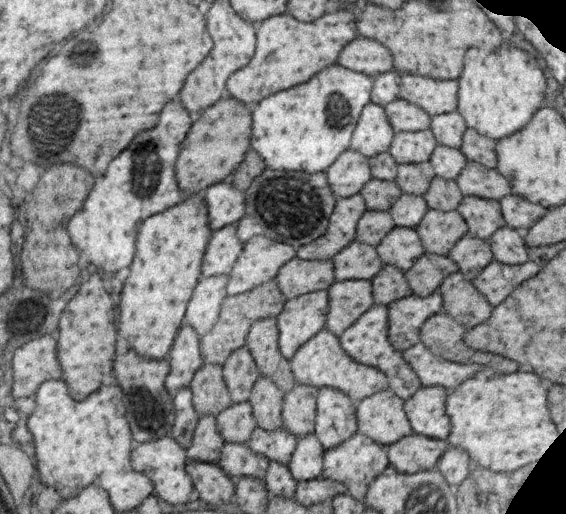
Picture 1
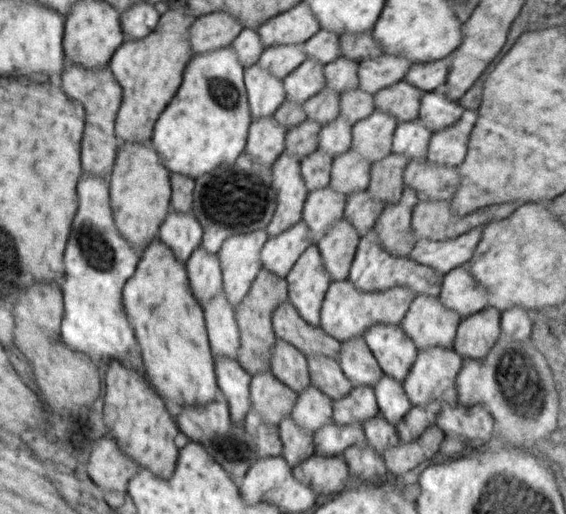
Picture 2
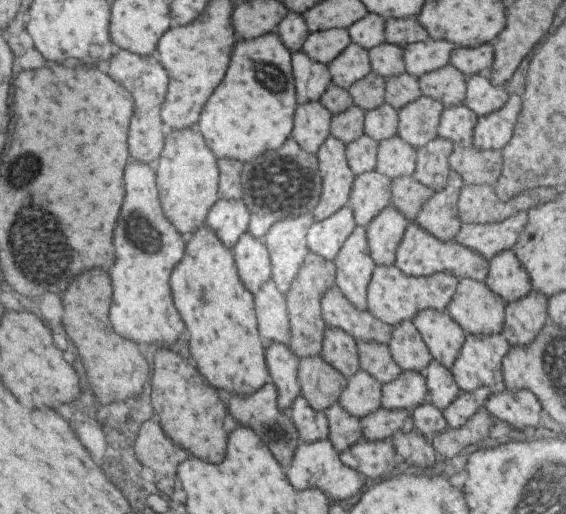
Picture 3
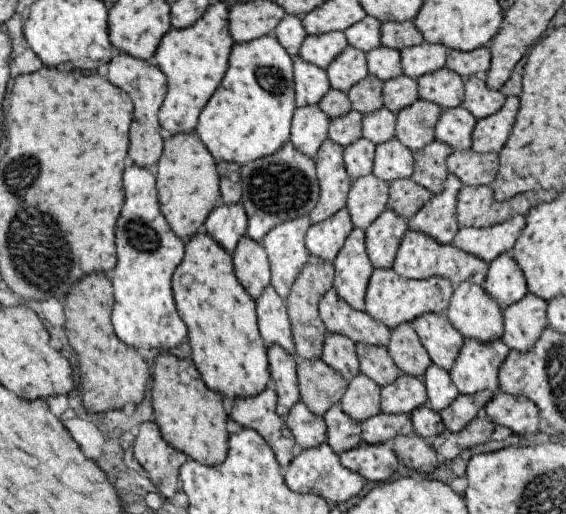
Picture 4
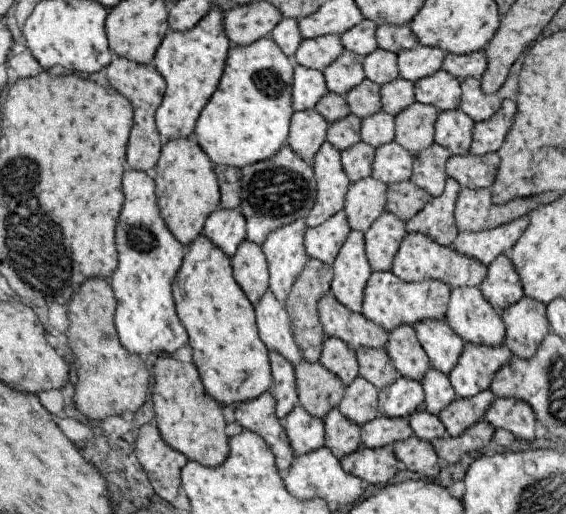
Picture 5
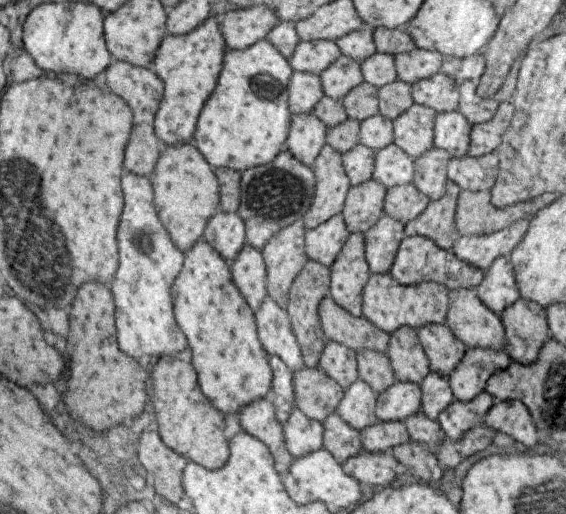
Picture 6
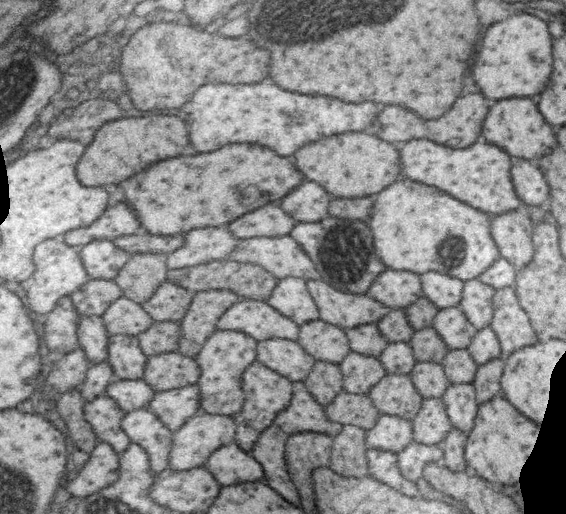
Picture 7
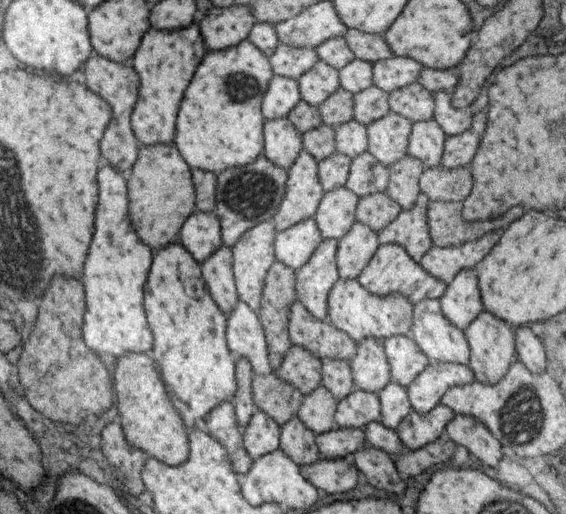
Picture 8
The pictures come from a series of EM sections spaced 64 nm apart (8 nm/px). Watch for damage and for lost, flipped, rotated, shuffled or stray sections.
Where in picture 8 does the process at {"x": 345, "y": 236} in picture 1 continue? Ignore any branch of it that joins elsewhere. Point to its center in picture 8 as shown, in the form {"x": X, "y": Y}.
{"x": 302, "y": 193}

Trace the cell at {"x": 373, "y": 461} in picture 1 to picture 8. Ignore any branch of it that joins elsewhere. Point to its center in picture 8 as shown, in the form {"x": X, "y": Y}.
{"x": 424, "y": 392}

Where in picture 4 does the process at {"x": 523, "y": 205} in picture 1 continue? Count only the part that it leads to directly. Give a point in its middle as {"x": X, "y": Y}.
{"x": 463, "y": 64}

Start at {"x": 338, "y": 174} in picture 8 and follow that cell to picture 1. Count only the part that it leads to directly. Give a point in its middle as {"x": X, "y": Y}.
{"x": 372, "y": 227}

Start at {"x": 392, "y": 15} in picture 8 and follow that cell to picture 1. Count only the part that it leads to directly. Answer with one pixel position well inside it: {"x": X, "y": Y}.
{"x": 499, "y": 93}

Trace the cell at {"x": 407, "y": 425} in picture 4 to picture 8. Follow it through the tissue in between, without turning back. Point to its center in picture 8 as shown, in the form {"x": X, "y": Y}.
{"x": 337, "y": 444}

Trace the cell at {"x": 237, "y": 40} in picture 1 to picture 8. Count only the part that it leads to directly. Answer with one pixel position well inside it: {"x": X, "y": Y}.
{"x": 118, "y": 83}

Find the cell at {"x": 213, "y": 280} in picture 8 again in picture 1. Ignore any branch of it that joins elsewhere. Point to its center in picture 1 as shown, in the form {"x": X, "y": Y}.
{"x": 223, "y": 248}

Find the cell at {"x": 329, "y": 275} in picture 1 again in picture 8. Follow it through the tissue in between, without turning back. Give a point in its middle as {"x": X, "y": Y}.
{"x": 293, "y": 247}

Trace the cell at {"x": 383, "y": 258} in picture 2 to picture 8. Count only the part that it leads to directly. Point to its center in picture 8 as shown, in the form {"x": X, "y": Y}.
{"x": 391, "y": 271}

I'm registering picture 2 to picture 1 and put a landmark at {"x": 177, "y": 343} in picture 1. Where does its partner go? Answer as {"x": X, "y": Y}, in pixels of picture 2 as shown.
{"x": 219, "y": 372}

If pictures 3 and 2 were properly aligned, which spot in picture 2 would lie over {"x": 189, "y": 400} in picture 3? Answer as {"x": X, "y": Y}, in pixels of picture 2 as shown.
{"x": 141, "y": 418}

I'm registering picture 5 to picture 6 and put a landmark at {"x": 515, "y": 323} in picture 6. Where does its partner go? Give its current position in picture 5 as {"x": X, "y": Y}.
{"x": 515, "y": 323}

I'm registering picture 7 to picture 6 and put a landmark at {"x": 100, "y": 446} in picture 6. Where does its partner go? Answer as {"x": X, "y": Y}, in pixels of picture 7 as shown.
{"x": 110, "y": 59}

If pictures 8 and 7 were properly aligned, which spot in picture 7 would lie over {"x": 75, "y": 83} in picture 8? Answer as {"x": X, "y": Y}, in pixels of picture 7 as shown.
{"x": 457, "y": 82}

